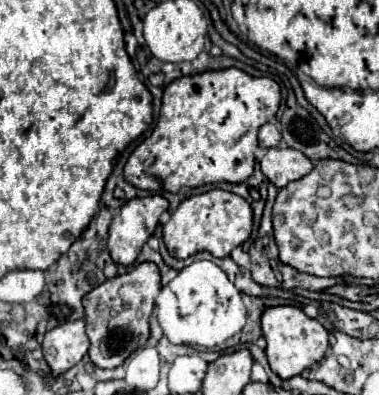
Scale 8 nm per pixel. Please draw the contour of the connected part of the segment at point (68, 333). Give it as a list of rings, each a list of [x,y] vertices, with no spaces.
[[[76,320],[76,322],[64,322],[54,330],[46,332],[42,350],[54,374],[66,372],[74,364],[78,364],[82,356],[88,352],[90,342],[84,328],[86,328],[84,320]]]

